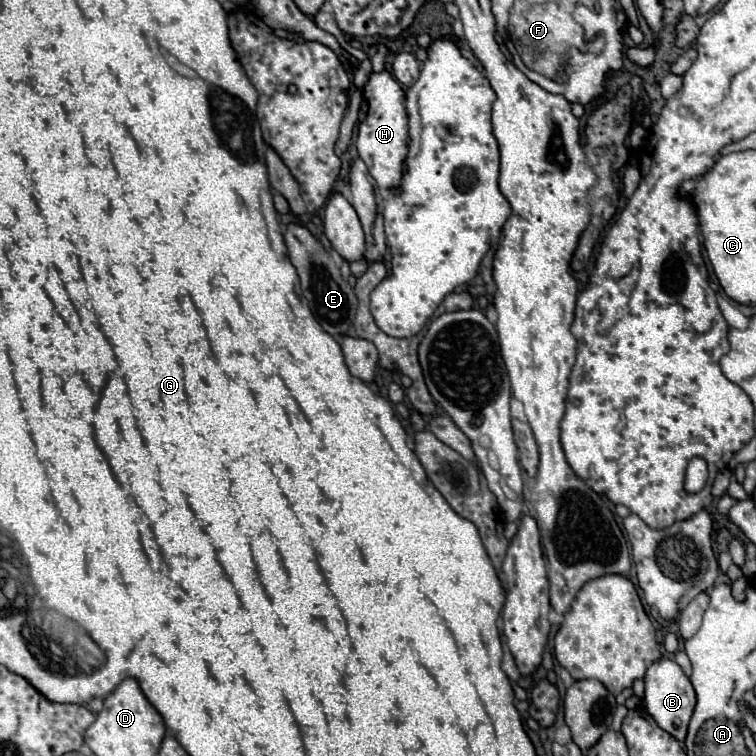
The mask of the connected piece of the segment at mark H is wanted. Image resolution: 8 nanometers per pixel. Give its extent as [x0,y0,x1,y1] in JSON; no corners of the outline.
[357,72,407,190]

